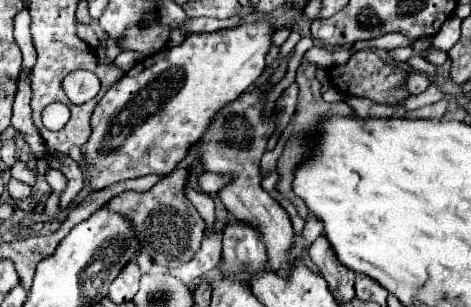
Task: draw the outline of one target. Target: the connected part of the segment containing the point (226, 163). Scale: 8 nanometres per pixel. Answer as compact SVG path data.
M268 88L262 96L262 100L258 98L258 92L250 92L250 94L242 94L238 100L226 104L212 120L210 128L204 132L202 136L202 144L200 144L200 164L208 170L208 172L234 172L236 178L232 184L228 184L226 188L222 188L218 192L220 200L224 202L226 210L232 214L232 218L236 218L242 224L254 226L262 232L262 242L268 250L270 256L270 266L274 272L278 272L278 276L288 278L294 260L290 260L288 252L294 246L294 230L290 224L290 216L288 212L260 186L260 158L266 152L266 144L268 138L274 134L274 120L276 114L270 116L270 120L262 118L262 108L266 102L266 96L272 88Z

